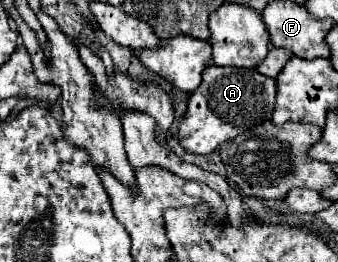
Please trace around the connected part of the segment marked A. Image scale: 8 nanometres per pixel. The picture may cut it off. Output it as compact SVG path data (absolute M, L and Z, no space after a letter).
M208 66L202 84L188 98L188 108L180 120L178 138L184 150L194 154L210 154L222 142L270 120L276 96L276 80L262 76L256 70L232 66Z

